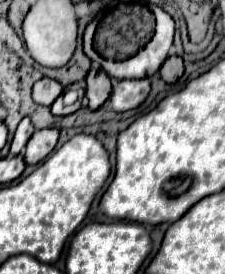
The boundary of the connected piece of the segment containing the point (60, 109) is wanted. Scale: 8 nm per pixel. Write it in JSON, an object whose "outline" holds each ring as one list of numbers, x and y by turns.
{"outline":[[60,95,50,109,52,109,54,115,72,115,72,113,76,113,76,111,80,109,80,99,78,99,76,103,72,103,72,105,66,105,66,103,64,103,64,97]]}

